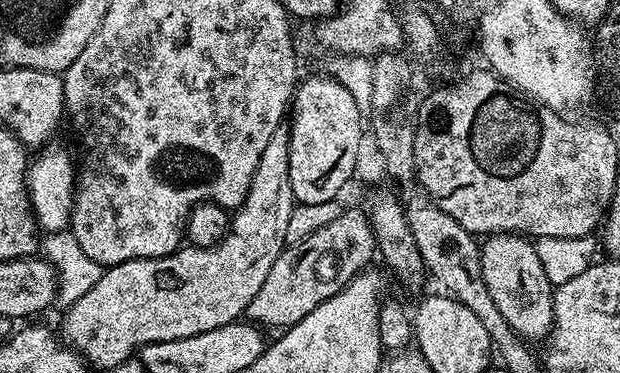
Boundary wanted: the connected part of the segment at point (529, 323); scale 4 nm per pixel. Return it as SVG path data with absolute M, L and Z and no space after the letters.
M494 233L484 238L481 245L483 283L495 299L503 319L522 339L544 338L553 323L553 291L555 286L547 279L543 263L539 263L536 244L520 233Z

